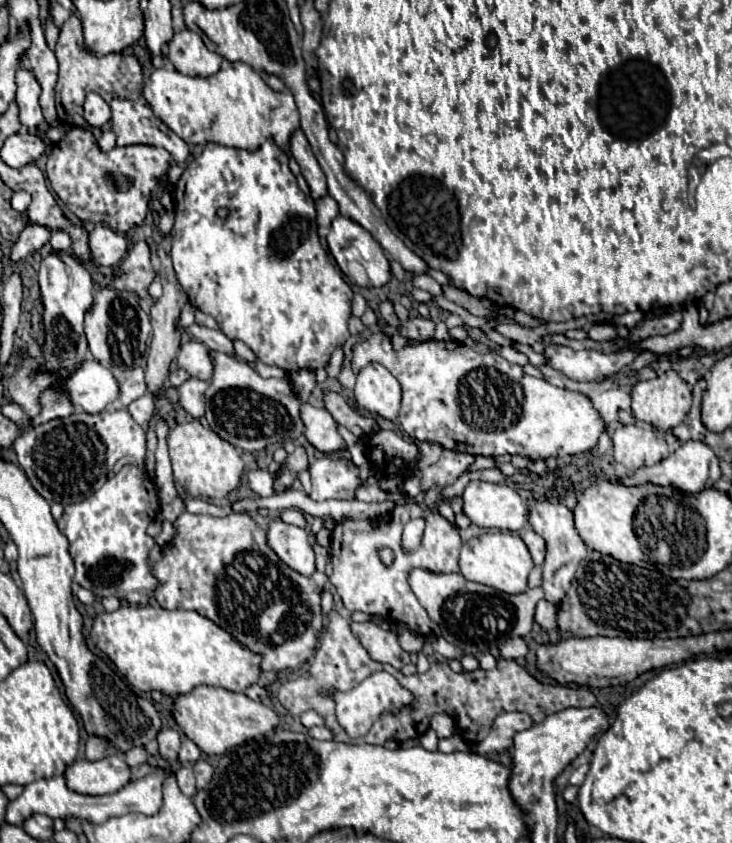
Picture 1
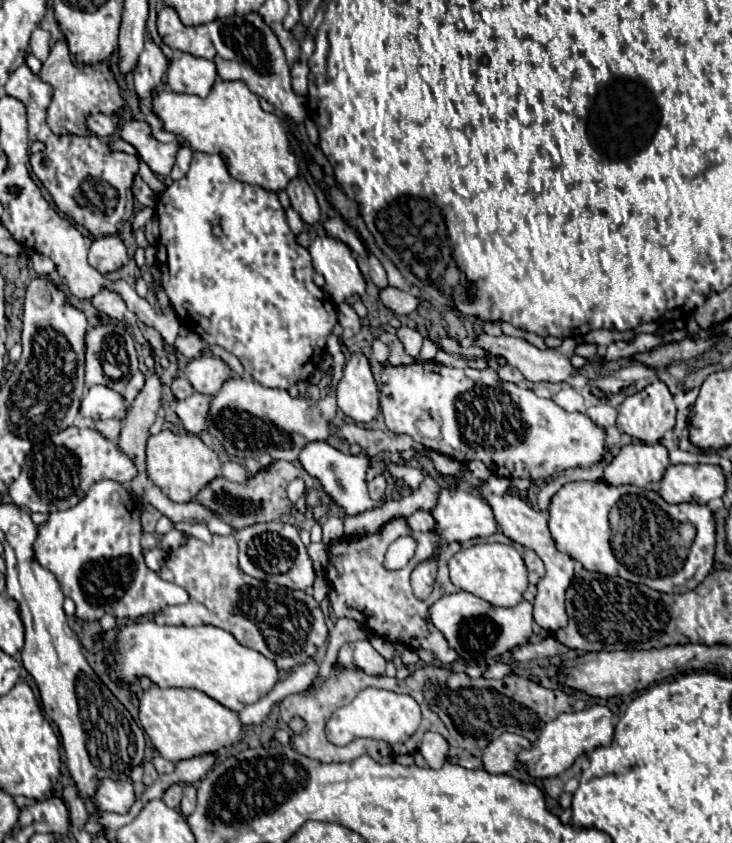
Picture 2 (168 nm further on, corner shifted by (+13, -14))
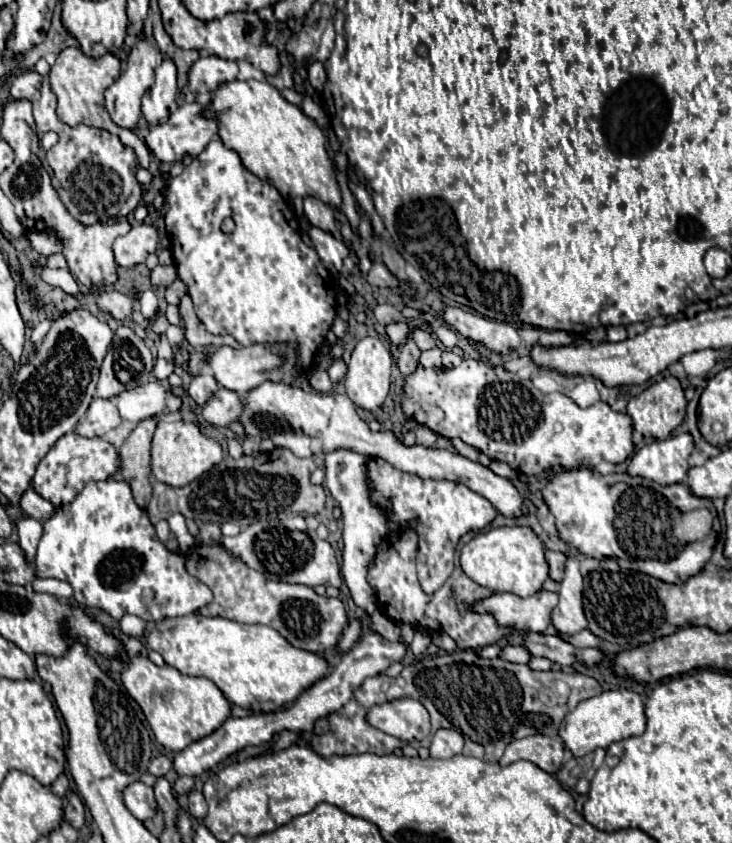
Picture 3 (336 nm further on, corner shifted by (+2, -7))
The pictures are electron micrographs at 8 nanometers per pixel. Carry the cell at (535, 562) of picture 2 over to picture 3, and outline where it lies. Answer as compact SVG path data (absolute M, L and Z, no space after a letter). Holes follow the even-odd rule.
M545 551L545 561L549 565L549 577L553 581L561 581L561 577L563 577L563 565L565 565L565 553Z

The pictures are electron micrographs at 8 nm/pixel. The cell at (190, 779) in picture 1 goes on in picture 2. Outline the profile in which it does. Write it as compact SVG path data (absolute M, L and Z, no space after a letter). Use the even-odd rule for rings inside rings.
M180 784L170 786L170 788L164 792L164 796L162 796L162 800L164 800L170 808L178 808L178 806L180 806L180 798L182 798L182 786L180 786Z

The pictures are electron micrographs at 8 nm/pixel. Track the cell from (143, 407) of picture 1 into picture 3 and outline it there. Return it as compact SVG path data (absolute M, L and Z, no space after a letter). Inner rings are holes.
M93 399L85 421L77 425L77 433L83 433L85 437L103 437L111 429L117 429L119 425L121 425L121 417L113 401Z

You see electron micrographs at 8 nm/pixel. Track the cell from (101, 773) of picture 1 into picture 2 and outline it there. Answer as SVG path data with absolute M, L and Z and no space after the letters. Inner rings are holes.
M102 780L96 792L96 806L102 812L128 812L136 800L134 786L130 782L118 782L118 780Z

